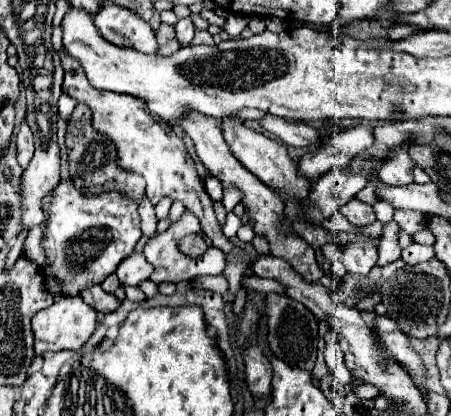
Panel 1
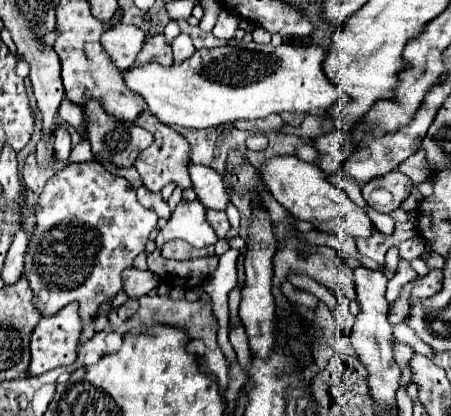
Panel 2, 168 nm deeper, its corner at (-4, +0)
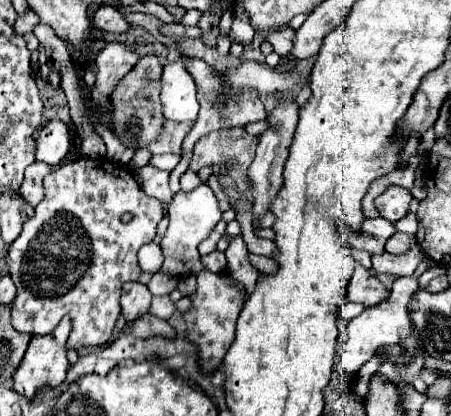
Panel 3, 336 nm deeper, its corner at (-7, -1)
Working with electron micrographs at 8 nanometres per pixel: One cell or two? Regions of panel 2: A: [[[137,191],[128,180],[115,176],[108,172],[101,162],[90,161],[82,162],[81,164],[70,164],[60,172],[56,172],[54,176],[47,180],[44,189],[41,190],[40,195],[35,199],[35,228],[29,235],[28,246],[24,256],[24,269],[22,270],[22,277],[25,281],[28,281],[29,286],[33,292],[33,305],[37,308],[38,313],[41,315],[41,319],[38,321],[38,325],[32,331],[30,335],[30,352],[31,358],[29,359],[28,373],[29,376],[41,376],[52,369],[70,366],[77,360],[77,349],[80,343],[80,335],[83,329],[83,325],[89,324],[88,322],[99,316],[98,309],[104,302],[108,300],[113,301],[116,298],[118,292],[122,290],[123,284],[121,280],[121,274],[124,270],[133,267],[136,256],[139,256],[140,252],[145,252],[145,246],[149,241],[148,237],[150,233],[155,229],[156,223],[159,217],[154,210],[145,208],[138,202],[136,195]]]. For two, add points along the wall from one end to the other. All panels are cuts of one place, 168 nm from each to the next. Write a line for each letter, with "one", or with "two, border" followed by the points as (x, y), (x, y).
A: two, border (41, 317), (50, 316), (64, 305), (74, 301), (78, 306), (78, 315), (83, 324)

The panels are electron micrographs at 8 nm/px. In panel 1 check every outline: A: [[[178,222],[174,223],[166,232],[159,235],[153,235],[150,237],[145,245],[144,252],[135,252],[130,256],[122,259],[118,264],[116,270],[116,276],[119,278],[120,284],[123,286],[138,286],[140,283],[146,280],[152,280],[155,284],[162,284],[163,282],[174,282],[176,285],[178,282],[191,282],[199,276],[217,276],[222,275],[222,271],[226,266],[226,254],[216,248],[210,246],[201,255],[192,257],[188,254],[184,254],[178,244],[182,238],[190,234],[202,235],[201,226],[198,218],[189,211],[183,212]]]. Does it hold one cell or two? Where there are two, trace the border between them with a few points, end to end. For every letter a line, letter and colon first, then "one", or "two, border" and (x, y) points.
A: two, border (144, 252), (145, 259), (152, 267), (149, 279)

